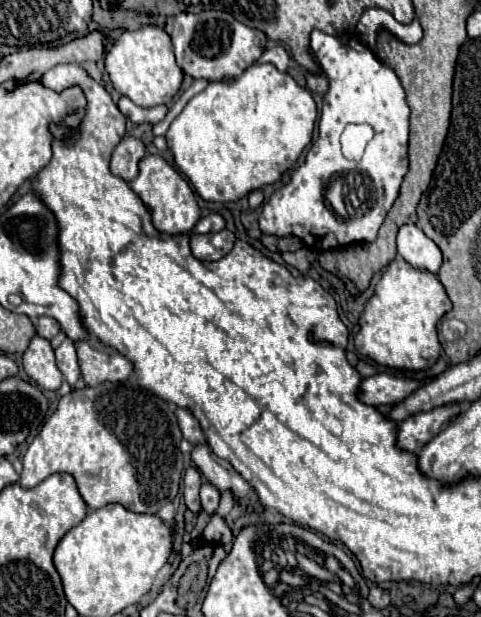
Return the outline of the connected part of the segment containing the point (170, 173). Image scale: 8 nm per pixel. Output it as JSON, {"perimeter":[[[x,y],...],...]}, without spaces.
{"perimeter":[[[147,154],[139,164],[139,174],[129,182],[129,186],[141,198],[145,208],[149,210],[151,222],[159,232],[191,234],[193,226],[197,224],[197,220],[201,216],[195,194],[193,194],[191,186],[183,180],[183,176],[177,174],[177,170],[171,164],[167,164],[161,156]]]}

